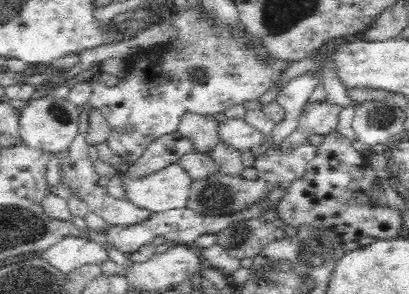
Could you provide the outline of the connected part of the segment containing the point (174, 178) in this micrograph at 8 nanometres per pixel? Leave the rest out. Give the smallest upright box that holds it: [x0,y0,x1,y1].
[126,160,194,212]

